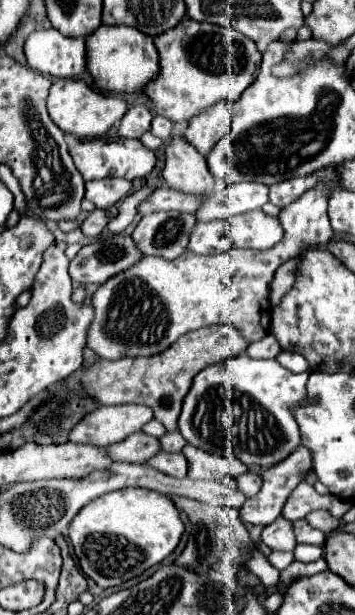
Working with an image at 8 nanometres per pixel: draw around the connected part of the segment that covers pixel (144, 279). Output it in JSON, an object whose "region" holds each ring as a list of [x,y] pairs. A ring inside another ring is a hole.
{"region":[[[318,185],[306,191],[296,203],[288,205],[280,211],[280,221],[284,221],[284,239],[264,251],[256,249],[238,249],[232,247],[220,255],[194,255],[182,253],[174,261],[164,261],[162,257],[142,257],[130,269],[116,273],[106,283],[102,283],[96,293],[92,295],[94,307],[94,321],[88,327],[86,345],[102,359],[120,359],[120,357],[138,357],[138,355],[152,355],[162,353],[176,341],[180,335],[200,329],[204,325],[218,325],[228,323],[236,325],[248,341],[258,341],[270,331],[270,317],[272,307],[268,301],[268,287],[272,283],[274,271],[280,263],[296,257],[304,245],[324,245],[332,237],[330,221],[326,215],[326,193],[330,185]]]}

